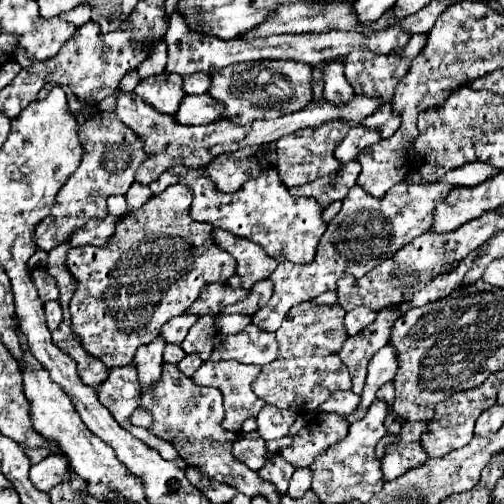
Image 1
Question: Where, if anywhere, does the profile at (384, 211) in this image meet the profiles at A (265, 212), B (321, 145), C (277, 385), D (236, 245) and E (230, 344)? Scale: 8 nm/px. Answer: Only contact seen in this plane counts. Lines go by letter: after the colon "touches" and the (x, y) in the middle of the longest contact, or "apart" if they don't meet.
A: touches (314, 254)
B: apart
C: touches (289, 311)
D: touches (273, 271)
E: touches (262, 328)

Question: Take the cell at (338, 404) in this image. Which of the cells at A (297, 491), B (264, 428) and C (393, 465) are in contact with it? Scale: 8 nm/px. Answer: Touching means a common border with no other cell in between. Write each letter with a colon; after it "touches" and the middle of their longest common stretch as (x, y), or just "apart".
A: apart
B: apart
C: apart

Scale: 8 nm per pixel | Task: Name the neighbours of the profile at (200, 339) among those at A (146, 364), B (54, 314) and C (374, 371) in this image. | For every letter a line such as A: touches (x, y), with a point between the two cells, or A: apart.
A: apart
B: apart
C: apart

